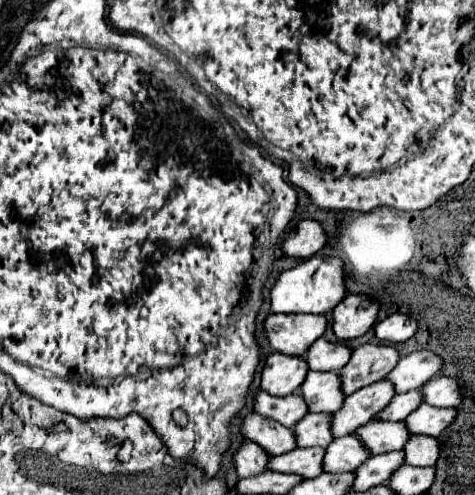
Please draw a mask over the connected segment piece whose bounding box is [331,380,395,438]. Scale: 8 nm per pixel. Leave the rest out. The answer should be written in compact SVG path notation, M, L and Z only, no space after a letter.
M381 380L377 384L365 386L357 390L355 394L347 396L341 410L333 416L333 436L347 436L353 434L357 428L365 426L367 422L375 420L377 412L383 412L383 408L389 406L389 400L395 396L393 384L389 380Z

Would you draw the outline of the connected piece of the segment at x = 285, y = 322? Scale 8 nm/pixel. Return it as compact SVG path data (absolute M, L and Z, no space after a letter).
M271 314L265 322L269 344L291 356L303 356L327 326L327 318L317 314Z

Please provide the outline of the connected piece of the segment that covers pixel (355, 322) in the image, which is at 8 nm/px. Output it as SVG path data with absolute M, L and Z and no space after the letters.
M349 294L333 310L333 330L339 340L351 340L363 336L371 326L375 326L379 314L379 302L363 296Z

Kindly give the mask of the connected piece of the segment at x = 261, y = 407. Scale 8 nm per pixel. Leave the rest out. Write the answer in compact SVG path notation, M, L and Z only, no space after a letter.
M261 390L255 398L255 412L293 428L293 424L297 424L297 420L301 420L305 414L309 414L309 408L305 408L305 400L299 392L279 398L279 396L271 396Z

